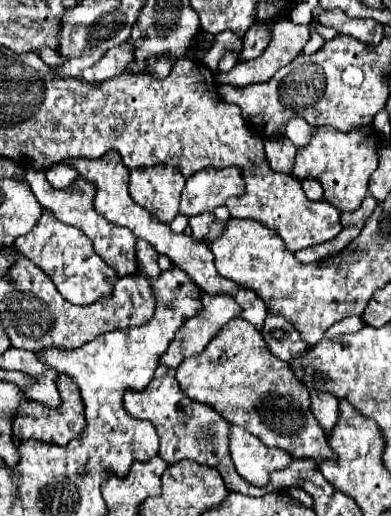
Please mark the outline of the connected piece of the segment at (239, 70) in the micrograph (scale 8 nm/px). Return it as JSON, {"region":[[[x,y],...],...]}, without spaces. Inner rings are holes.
{"region":[[[280,18],[274,26],[272,26],[272,38],[270,38],[270,44],[268,48],[264,50],[262,56],[250,60],[250,62],[239,62],[232,70],[228,72],[218,72],[218,78],[216,82],[218,84],[230,84],[230,86],[248,86],[248,84],[254,84],[254,82],[266,82],[274,76],[274,72],[282,66],[286,66],[288,62],[292,62],[304,48],[304,44],[308,42],[310,38],[310,32],[308,32],[308,26],[302,26],[302,24],[294,24],[290,18]]]}

